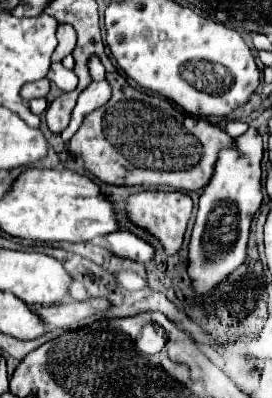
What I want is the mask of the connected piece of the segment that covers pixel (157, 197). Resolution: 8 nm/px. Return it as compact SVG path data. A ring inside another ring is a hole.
M139 192L139 194L131 194L127 200L127 212L131 222L151 232L163 244L167 254L175 254L181 248L187 222L191 218L191 210L193 210L193 202L189 194L183 192Z

